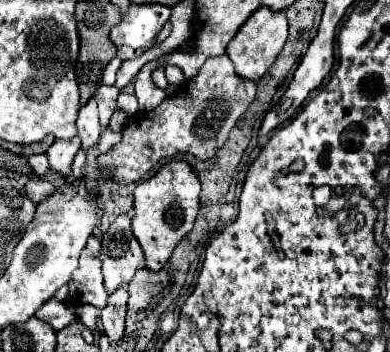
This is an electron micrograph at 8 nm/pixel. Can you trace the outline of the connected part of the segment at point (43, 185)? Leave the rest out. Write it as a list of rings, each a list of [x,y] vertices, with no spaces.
[[[31,177],[27,181],[27,195],[35,203],[39,203],[45,195],[51,195],[51,191],[53,191],[53,185],[47,179],[43,179],[43,177]]]

